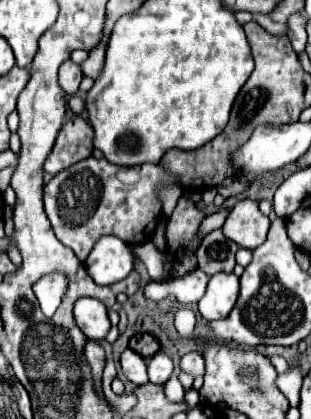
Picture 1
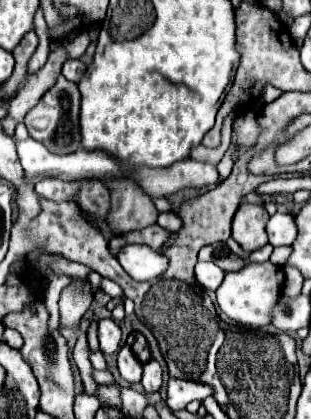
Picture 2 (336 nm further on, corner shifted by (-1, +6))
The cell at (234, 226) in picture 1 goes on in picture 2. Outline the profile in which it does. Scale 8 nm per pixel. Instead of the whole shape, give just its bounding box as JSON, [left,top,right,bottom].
[232,204,268,252]

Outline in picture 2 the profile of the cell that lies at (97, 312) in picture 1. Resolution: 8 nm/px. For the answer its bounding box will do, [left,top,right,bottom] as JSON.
[98,318,122,354]

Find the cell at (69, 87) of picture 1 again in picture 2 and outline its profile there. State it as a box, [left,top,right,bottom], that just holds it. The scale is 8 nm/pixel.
[62,60,86,82]

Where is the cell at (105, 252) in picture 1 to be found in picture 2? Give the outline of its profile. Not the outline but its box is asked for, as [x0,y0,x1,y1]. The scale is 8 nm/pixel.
[116,244,168,282]

